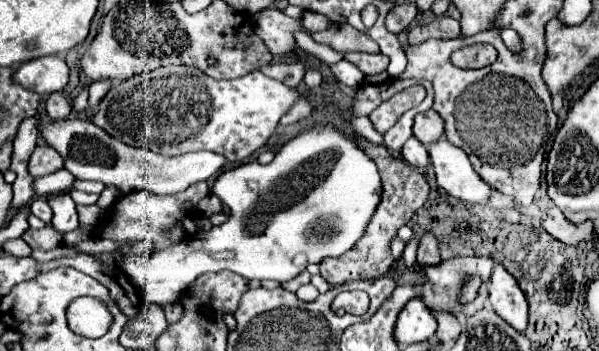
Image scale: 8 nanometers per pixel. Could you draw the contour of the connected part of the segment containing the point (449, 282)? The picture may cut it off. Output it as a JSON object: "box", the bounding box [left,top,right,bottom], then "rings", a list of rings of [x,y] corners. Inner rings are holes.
{"box":[423,256,495,316],"rings":[[[473,256],[473,258],[451,258],[449,262],[441,262],[437,266],[429,266],[423,270],[425,274],[425,284],[423,284],[423,300],[429,308],[441,308],[441,312],[449,312],[449,314],[463,314],[463,316],[473,316],[473,312],[481,310],[483,304],[485,304],[485,298],[487,298],[487,282],[489,282],[489,276],[491,276],[491,270],[493,270],[495,262],[487,256]],[[471,276],[479,276],[481,278],[481,288],[479,288],[479,294],[475,298],[475,302],[459,302],[459,294],[461,294],[461,288],[463,284],[467,282],[467,278]]]}

